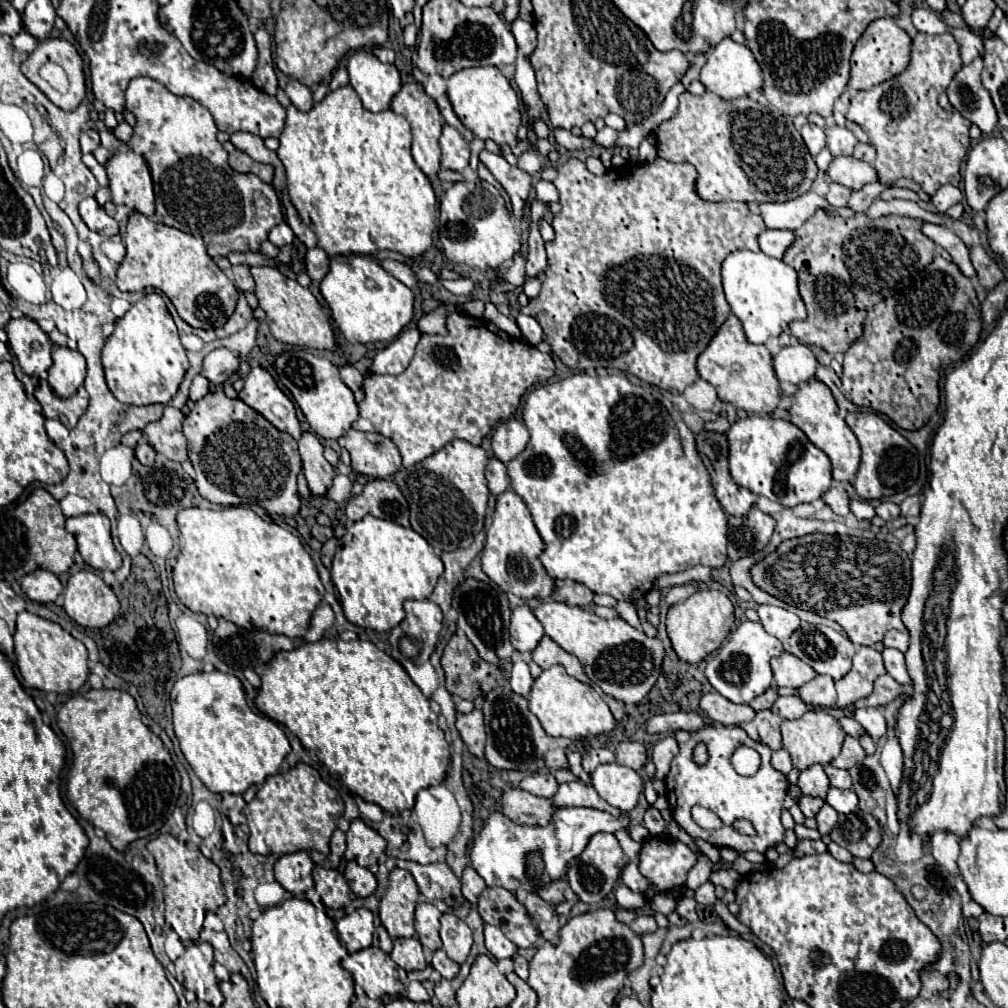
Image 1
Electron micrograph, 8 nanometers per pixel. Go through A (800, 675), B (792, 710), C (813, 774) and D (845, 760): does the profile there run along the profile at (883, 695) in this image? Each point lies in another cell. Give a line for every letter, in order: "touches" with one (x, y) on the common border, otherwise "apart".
A: apart
B: apart
C: apart
D: apart

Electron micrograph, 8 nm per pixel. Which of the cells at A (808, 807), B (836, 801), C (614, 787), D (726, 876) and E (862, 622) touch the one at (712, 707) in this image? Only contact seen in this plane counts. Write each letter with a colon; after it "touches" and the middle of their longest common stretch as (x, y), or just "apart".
A: apart
B: apart
C: apart
D: apart
E: apart

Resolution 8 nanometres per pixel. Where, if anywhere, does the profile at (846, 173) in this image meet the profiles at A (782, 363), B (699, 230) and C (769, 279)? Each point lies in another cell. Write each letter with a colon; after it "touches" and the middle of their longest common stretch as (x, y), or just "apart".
A: apart
B: apart
C: apart

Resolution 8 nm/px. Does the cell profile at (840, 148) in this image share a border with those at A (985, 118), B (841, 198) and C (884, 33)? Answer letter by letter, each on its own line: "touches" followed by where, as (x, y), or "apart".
A: apart
B: apart
C: apart

